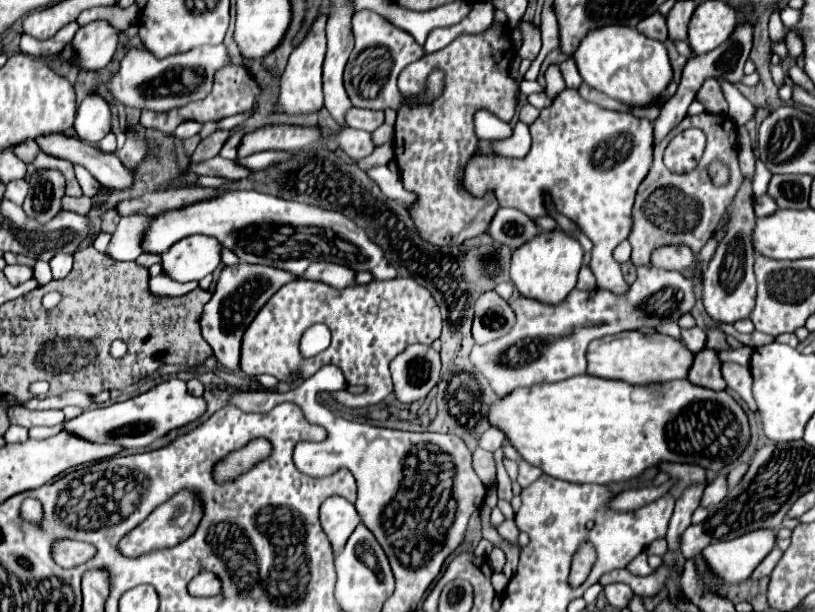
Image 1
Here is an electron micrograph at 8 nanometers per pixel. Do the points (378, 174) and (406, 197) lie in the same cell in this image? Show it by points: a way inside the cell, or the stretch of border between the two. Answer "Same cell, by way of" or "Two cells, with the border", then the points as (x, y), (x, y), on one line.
Same cell, by way of (391, 187)

